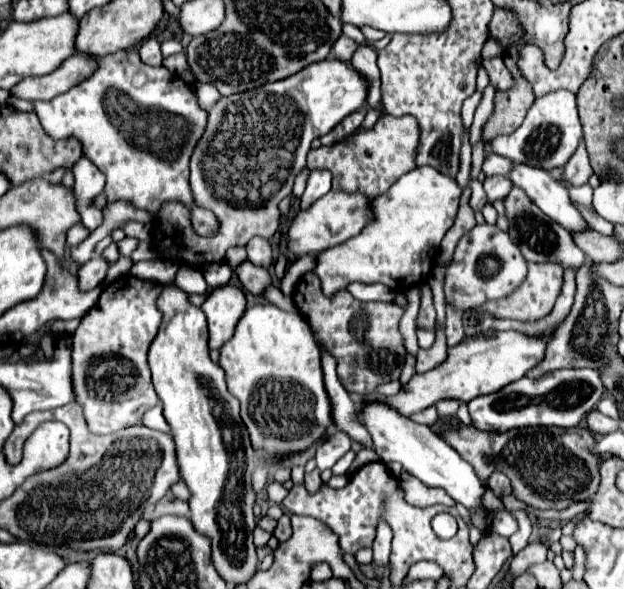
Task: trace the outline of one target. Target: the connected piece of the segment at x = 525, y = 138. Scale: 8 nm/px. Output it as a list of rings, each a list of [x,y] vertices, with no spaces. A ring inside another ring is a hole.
[[[558,90],[542,98],[536,98],[516,134],[494,138],[490,144],[492,150],[504,158],[510,158],[514,162],[526,162],[526,166],[538,166],[550,172],[554,168],[562,168],[572,158],[582,136],[584,134],[578,120],[576,96],[568,90]]]

